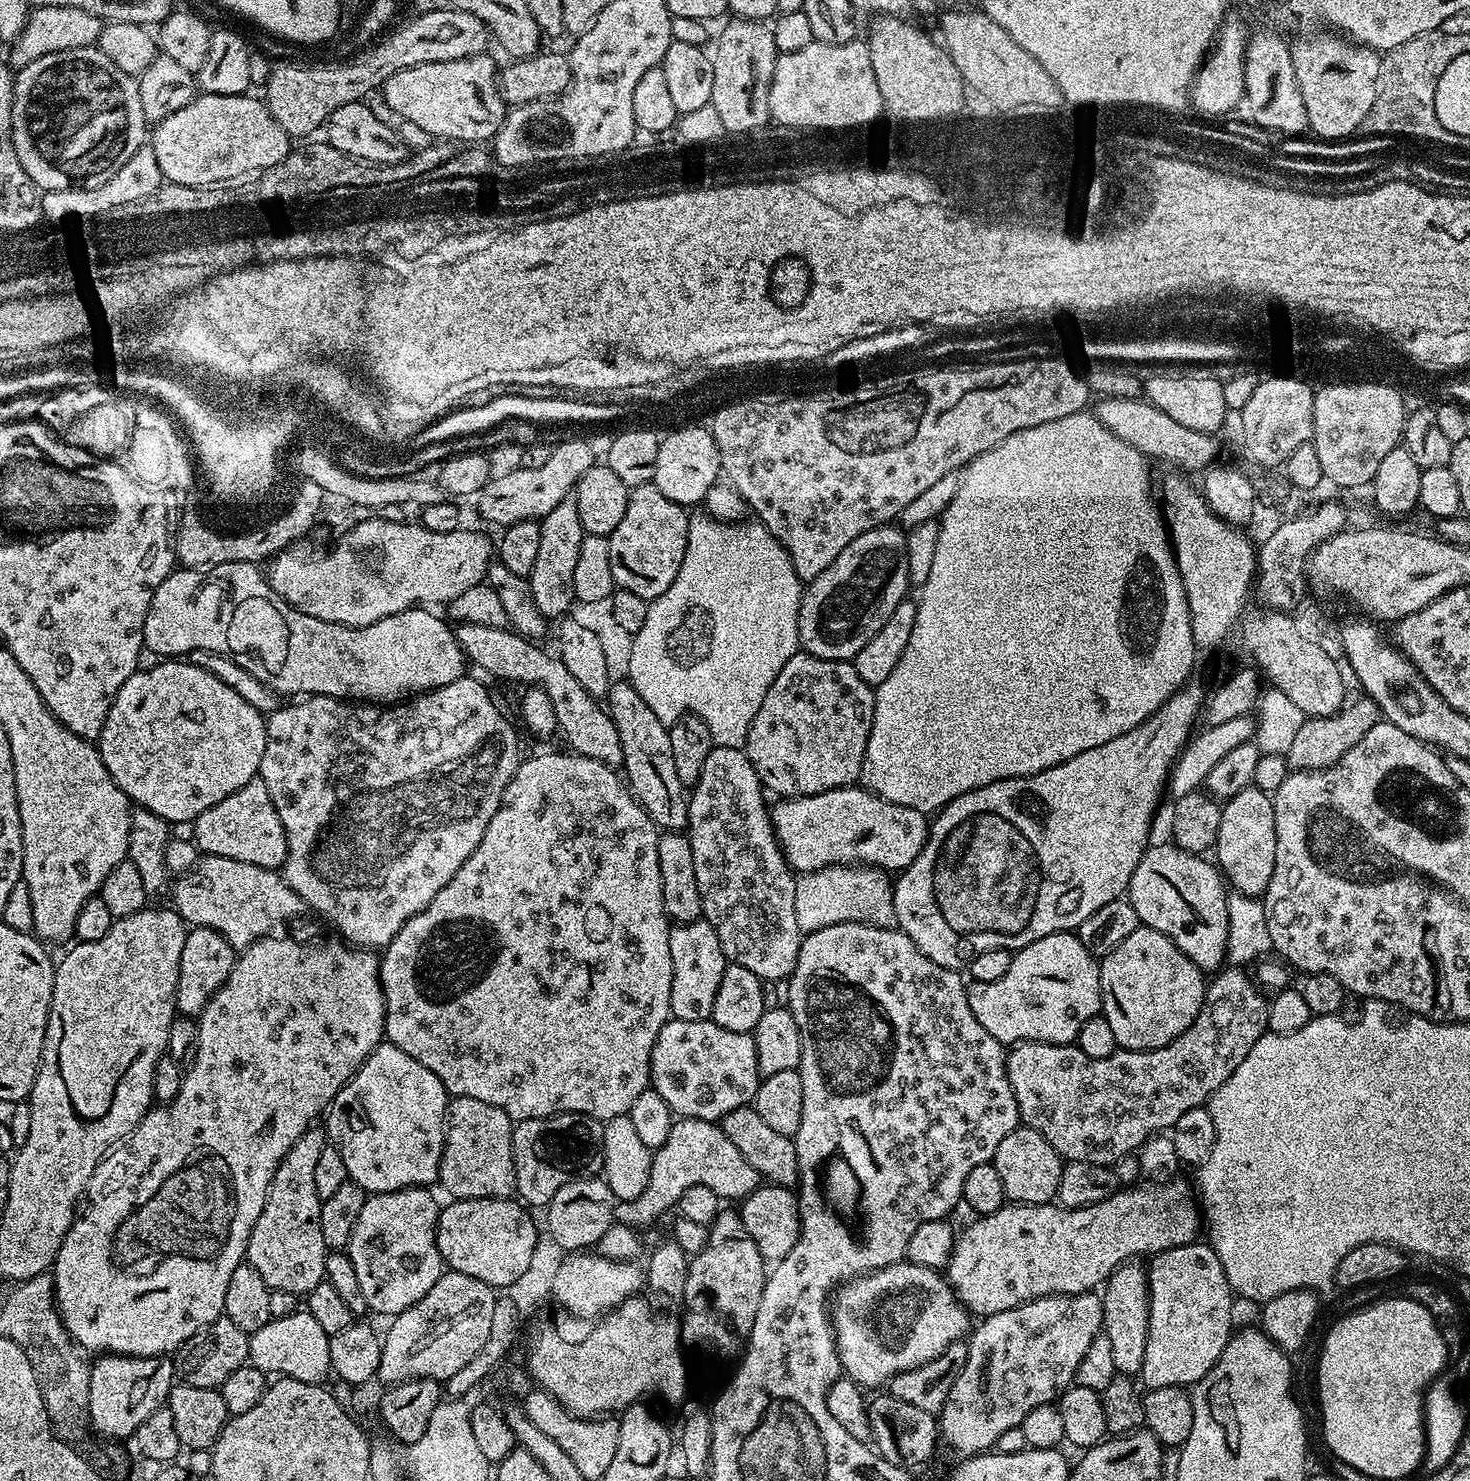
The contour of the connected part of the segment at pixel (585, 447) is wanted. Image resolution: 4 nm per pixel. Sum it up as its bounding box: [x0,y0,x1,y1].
[474,440,598,526]

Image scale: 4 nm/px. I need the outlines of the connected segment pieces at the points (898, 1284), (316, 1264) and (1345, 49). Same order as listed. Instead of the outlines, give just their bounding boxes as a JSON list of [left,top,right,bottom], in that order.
[[830,1262,970,1389],[246,1126,326,1294],[1291,31,1382,142]]

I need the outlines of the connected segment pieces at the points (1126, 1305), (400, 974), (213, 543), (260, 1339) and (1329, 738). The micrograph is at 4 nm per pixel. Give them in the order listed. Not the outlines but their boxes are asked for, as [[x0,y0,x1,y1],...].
[[1102,1262,1150,1378],[380,751,674,1121],[176,510,306,569],[248,1310,332,1385],[1286,695,1381,770]]

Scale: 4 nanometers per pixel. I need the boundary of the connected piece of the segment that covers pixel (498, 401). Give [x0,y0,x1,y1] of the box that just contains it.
[418,394,624,442]

